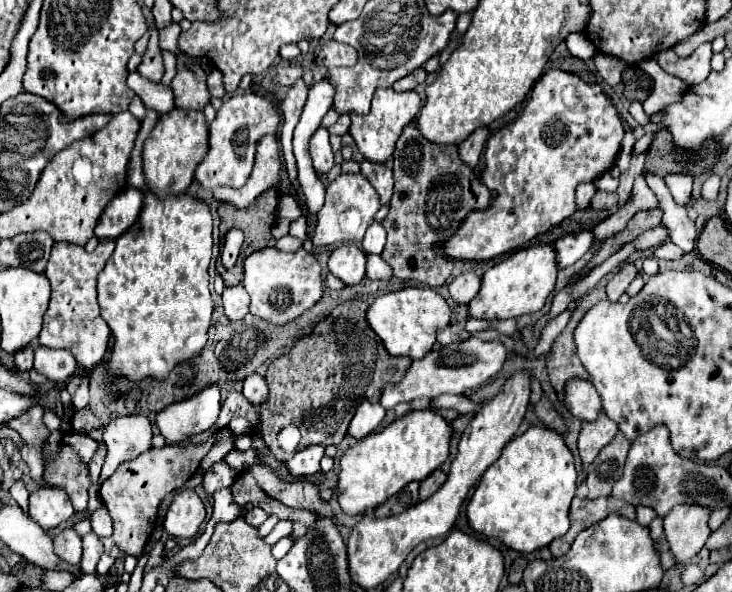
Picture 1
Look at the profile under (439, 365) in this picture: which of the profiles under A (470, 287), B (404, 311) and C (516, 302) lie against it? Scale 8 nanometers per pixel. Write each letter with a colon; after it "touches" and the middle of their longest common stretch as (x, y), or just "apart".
A: apart
B: touches (422, 357)
C: apart

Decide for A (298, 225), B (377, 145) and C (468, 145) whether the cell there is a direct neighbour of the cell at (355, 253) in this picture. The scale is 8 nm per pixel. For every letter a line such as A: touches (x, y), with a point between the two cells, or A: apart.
A: apart
B: apart
C: apart

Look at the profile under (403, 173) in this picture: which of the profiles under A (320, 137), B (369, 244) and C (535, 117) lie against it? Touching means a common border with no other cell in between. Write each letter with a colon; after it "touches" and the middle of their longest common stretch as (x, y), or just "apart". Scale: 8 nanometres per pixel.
A: apart
B: touches (386, 237)
C: touches (465, 218)

